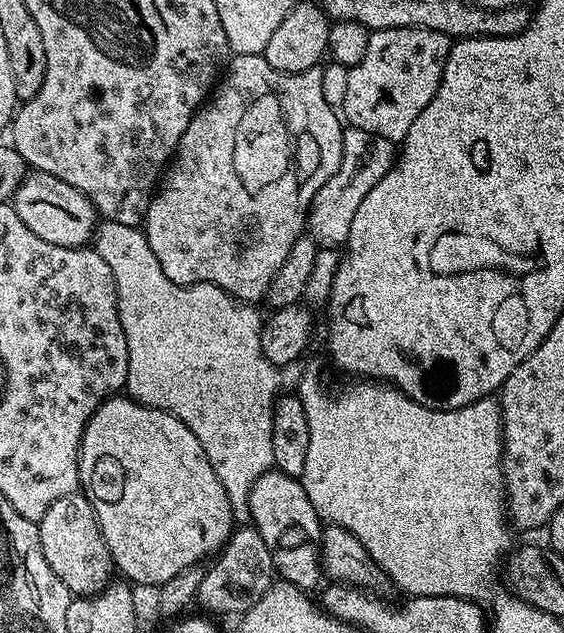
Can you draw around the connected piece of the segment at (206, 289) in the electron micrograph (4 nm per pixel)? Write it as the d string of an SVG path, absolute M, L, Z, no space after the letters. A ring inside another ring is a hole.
M98 222L91 247L107 261L111 277L115 277L119 321L127 337L129 354L124 385L128 398L144 407L171 413L171 417L183 421L183 425L199 437L199 445L203 445L203 453L207 453L207 461L211 461L211 469L215 469L215 477L219 477L219 485L223 485L227 493L227 501L231 501L234 520L241 525L248 524L251 485L273 467L273 407L283 392L300 380L302 368L297 365L276 367L263 357L263 315L256 311L256 306L243 303L210 283L192 283L184 287L171 281L167 273L159 269L159 261L155 261L155 253L151 253L151 245L147 245L141 227Z

